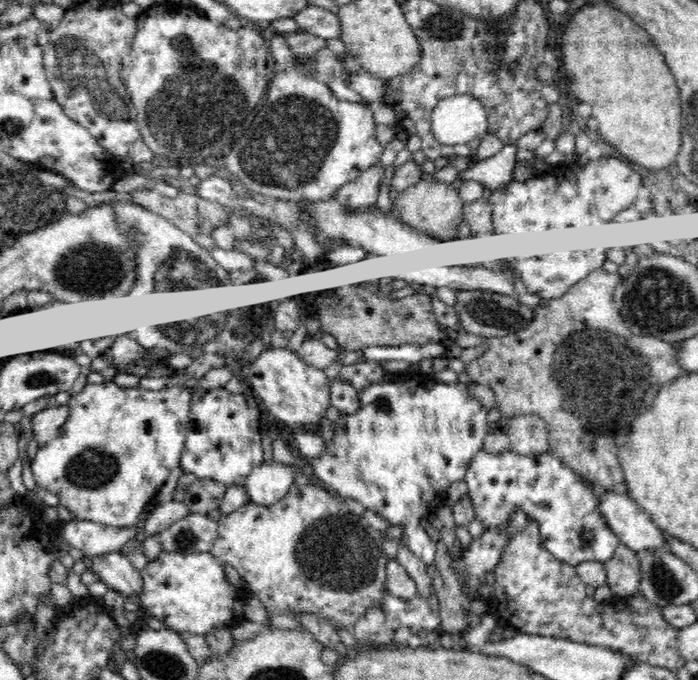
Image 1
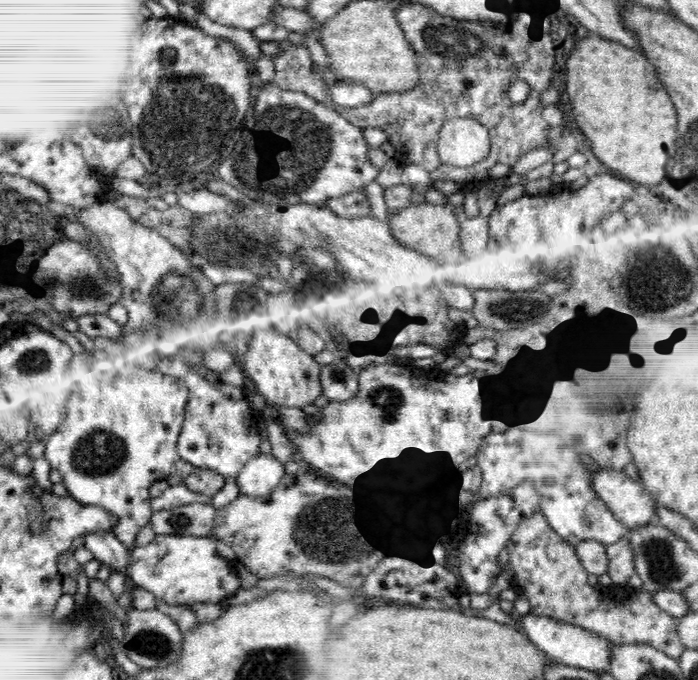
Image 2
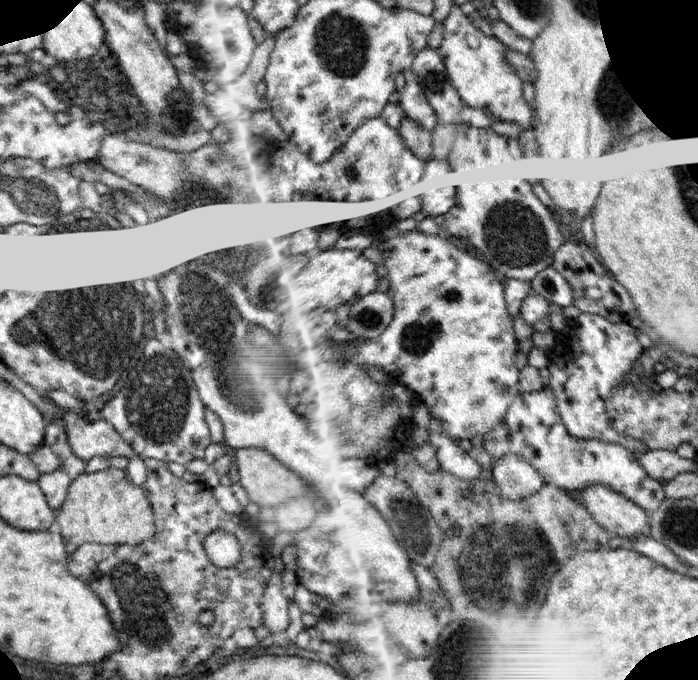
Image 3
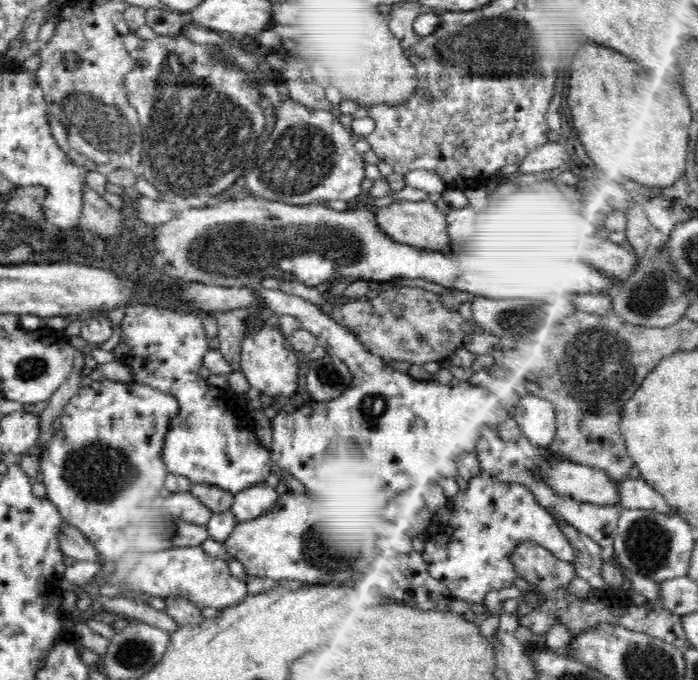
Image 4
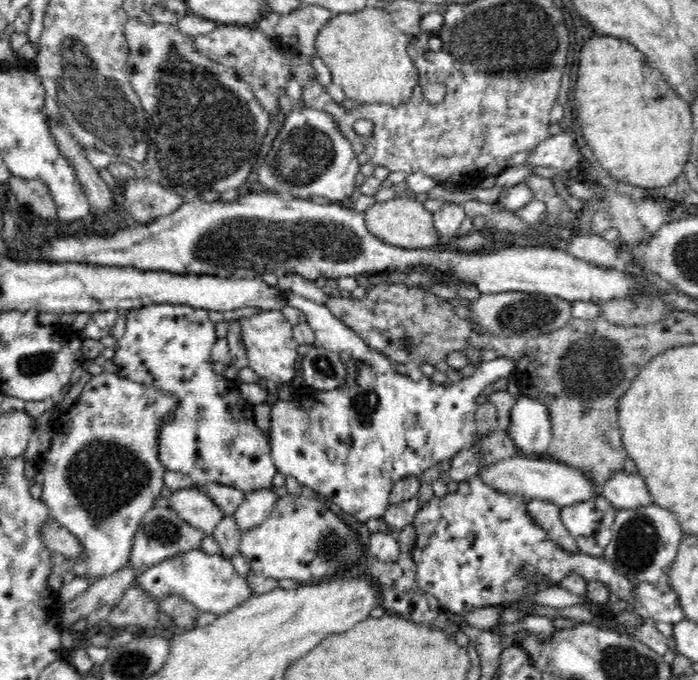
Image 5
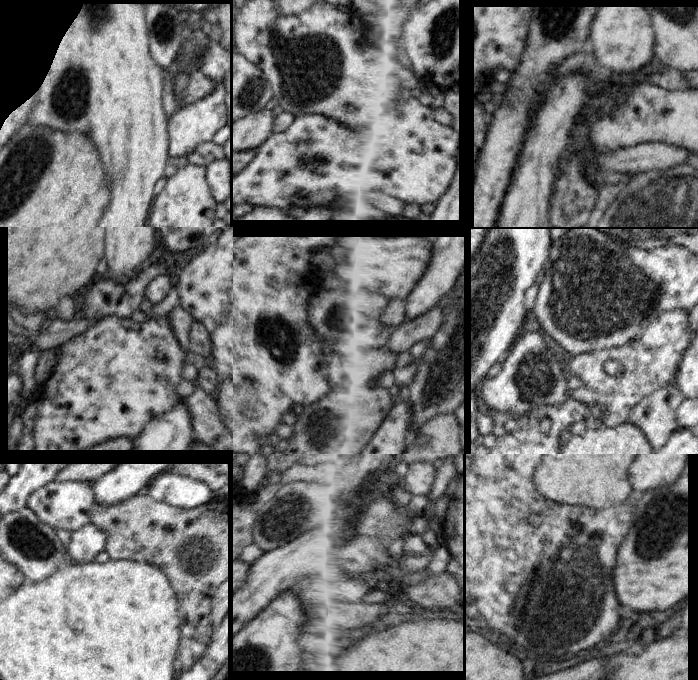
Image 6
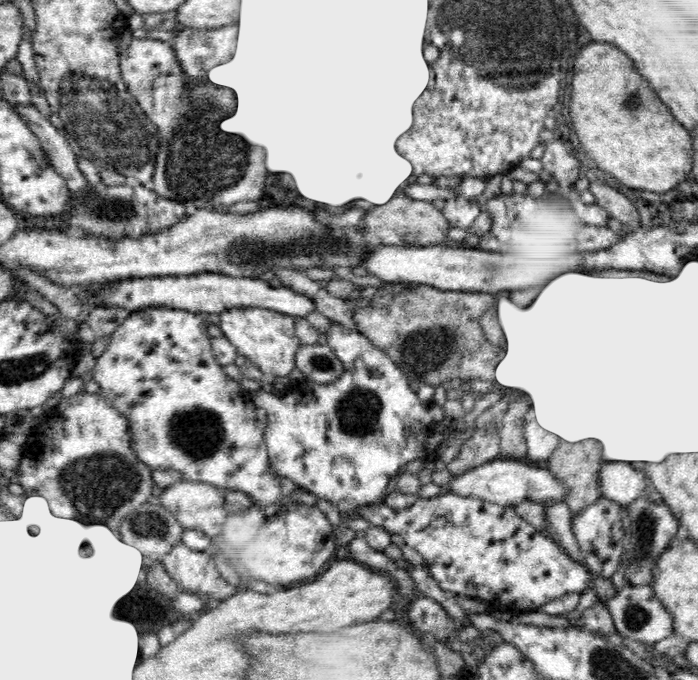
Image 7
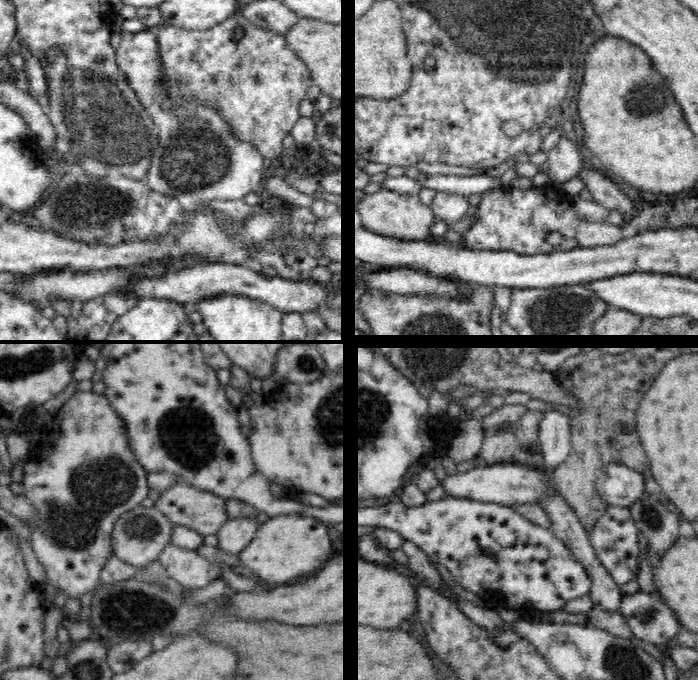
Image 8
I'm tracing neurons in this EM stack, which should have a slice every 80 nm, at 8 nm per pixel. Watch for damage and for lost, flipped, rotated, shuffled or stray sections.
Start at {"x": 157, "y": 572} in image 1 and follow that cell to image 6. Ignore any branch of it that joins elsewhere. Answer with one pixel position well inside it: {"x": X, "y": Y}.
{"x": 188, "y": 127}

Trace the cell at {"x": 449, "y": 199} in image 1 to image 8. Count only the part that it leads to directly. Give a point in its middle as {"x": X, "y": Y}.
{"x": 399, "y": 215}

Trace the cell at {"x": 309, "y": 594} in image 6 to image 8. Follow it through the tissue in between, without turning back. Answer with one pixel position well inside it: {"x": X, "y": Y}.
{"x": 588, "y": 235}

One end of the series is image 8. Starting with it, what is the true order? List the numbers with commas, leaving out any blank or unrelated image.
8, 7, 6, 5, 4, 3, 2, 1

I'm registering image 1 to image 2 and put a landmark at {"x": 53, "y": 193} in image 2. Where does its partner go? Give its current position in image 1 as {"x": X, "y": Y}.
{"x": 57, "y": 176}

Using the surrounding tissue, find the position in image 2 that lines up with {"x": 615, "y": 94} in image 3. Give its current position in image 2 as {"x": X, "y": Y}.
{"x": 258, "y": 678}

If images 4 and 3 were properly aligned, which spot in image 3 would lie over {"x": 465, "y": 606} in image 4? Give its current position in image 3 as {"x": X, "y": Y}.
{"x": 643, "y": 331}

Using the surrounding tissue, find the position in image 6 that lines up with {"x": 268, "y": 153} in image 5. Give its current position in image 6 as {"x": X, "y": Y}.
{"x": 553, "y": 344}

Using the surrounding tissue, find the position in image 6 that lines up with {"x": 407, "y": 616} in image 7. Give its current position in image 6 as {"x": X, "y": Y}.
{"x": 86, "y": 288}

